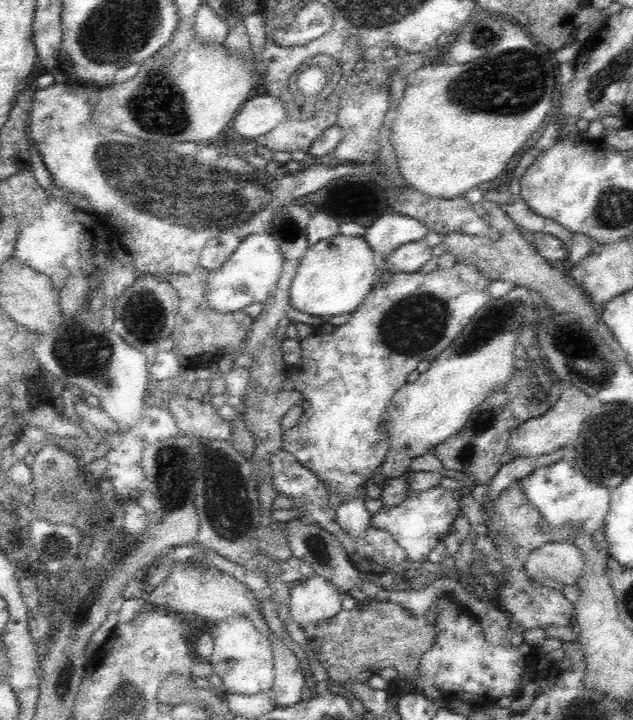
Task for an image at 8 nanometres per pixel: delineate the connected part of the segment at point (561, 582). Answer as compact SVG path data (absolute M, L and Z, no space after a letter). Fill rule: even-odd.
M556 540L543 544L540 548L525 553L523 556L525 569L530 580L538 586L546 586L554 590L562 591L564 586L575 584L582 576L584 570L584 557L582 551L571 541L558 542Z

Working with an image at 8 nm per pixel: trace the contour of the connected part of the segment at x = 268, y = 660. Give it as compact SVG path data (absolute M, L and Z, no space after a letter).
M226 616L226 619L210 624L208 632L213 636L213 651L206 660L222 680L222 695L253 695L270 690L274 680L272 645L270 640L252 625L248 617Z

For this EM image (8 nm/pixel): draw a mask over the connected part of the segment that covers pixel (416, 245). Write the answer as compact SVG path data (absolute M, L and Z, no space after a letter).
M424 239L404 244L401 248L394 250L390 256L386 256L387 267L395 272L415 272L420 271L423 266L431 260L437 251L428 247Z

